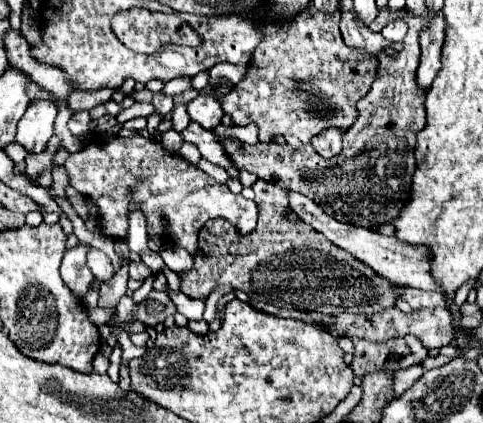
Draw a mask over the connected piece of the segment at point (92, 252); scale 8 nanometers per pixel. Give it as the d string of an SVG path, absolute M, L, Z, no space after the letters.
M89 246L89 252L87 252L87 266L99 282L107 282L115 274L111 268L111 260L105 256L105 252L101 252L93 246Z

